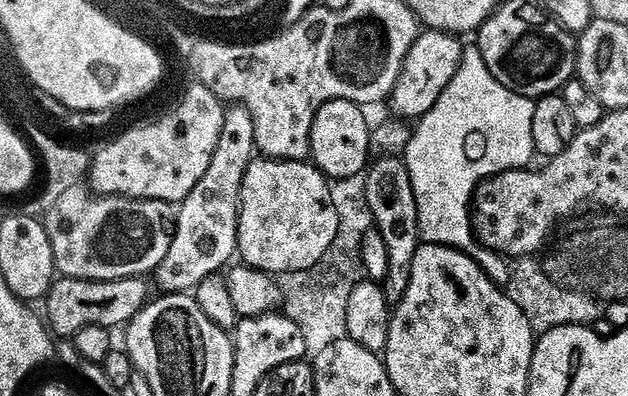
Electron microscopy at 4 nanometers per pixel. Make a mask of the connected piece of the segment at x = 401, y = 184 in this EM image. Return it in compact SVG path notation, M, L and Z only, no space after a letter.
M381 156L367 169L363 180L373 225L381 232L389 255L389 270L382 281L382 287L389 305L395 306L402 302L410 286L410 274L414 270L414 254L422 243L418 226L418 202L414 202L414 186L410 182L410 170L399 156Z

